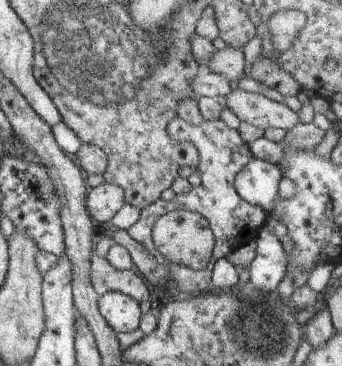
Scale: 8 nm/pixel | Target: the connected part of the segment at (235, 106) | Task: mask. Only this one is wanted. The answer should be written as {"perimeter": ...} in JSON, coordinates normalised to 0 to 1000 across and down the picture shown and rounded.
{"perimeter":[[[705,240],[675,246],[661,260],[664,292],[705,331],[781,352],[781,347],[822,347],[845,358],[874,333],[871,309],[860,306],[836,281],[816,281],[743,251],[722,251]]]}

